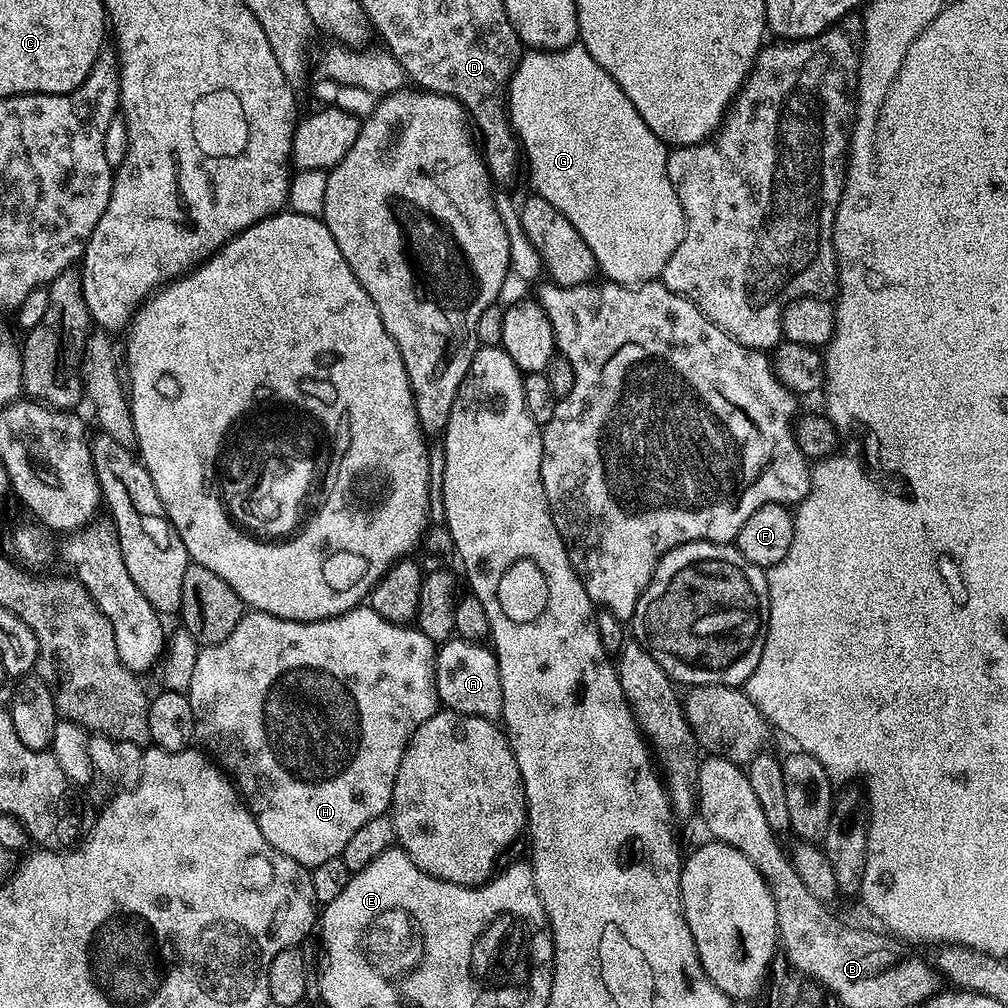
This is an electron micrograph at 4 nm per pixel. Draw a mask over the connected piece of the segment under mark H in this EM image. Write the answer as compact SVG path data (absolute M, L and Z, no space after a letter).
M371 606L352 608L332 620L314 622L283 620L265 612L245 611L238 626L230 630L230 638L201 647L198 654L198 663L194 665L194 678L190 678L186 693L190 710L194 710L195 743L236 785L236 791L247 804L254 822L258 822L258 830L262 830L262 838L266 838L266 842L270 842L274 850L286 854L286 858L294 858L294 862L302 867L314 869L322 862L340 856L346 842L350 842L354 833L361 826L366 826L370 818L378 818L391 809L394 778L398 778L398 766L402 762L408 739L416 733L418 726L422 726L422 722L426 722L437 712L440 704L440 695L436 693L437 647L419 628L386 622L386 618L382 618Z

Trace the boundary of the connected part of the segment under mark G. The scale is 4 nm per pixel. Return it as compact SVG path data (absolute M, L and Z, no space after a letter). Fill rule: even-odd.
M577 42L571 44L569 48L563 48L557 52L525 51L520 57L519 66L512 74L512 81L508 83L508 115L512 118L512 127L516 129L523 151L526 153L526 176L532 179L531 191L535 195L546 198L546 202L550 202L550 206L554 206L559 212L566 214L566 218L570 218L574 230L578 230L578 234L594 254L597 269L601 273L605 272L608 275L605 277L611 283L629 286L651 284L657 278L663 277L666 262L670 262L670 254L674 254L674 250L678 250L678 242L682 242L684 237L682 202L678 202L678 194L674 190L666 170L669 145L659 140L654 134L654 130L650 130L650 126L646 126L646 122L642 122L642 114L638 114L638 110L634 110L634 102L630 102L630 98L626 98L622 86L618 86L618 82L614 82L614 78L610 78L610 74L606 74L606 70L602 70L602 66L598 66L598 62L594 62L594 58L590 58L584 45Z

